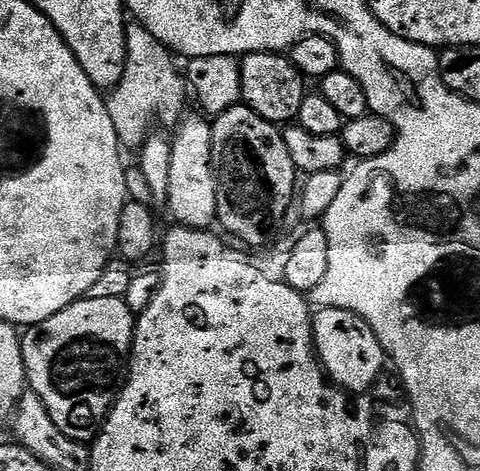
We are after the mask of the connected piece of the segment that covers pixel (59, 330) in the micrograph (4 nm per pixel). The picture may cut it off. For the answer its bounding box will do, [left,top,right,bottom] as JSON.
[20,292,136,443]

